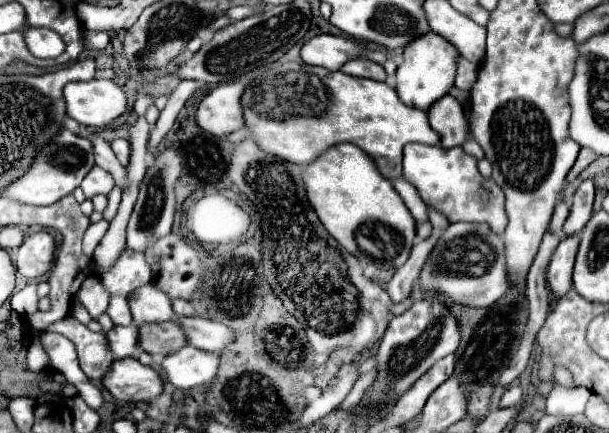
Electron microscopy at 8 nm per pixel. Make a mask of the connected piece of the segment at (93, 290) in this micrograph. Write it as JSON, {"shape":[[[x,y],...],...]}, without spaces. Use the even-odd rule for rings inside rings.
{"shape":[[[90,276],[84,280],[80,292],[78,292],[78,298],[82,302],[82,306],[88,310],[88,314],[96,320],[100,314],[106,312],[106,306],[108,306],[108,292],[104,290],[104,286],[100,284],[100,280],[96,276]]]}

